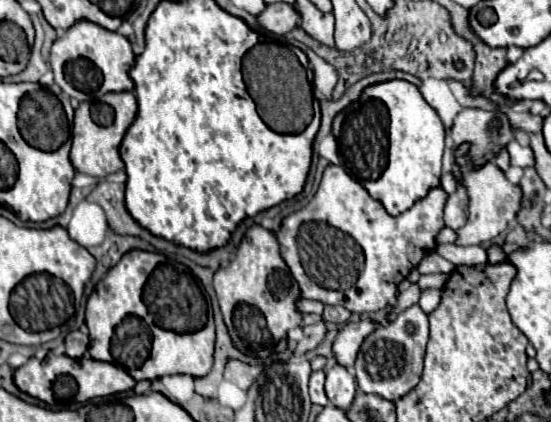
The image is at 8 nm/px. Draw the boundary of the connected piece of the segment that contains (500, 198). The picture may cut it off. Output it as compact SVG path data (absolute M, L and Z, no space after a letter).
M458 145L454 151L456 165L462 173L462 183L466 185L468 199L470 199L470 217L462 229L458 229L458 241L456 245L480 245L484 241L492 241L496 235L500 235L512 221L510 207L520 207L522 203L522 189L518 185L510 183L504 175L504 171L496 163L486 163L482 167L474 167L470 161L470 145Z

